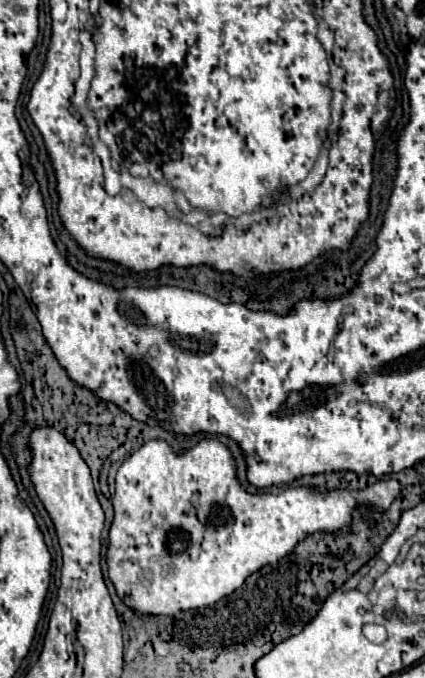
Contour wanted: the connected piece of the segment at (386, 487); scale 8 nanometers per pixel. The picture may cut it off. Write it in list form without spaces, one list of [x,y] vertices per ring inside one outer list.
[[[202,439],[196,447],[192,447],[190,451],[186,451],[184,455],[176,455],[172,451],[172,447],[166,441],[148,441],[144,443],[134,455],[130,455],[130,459],[126,459],[116,475],[116,491],[112,497],[114,503],[114,521],[110,525],[110,533],[108,533],[108,551],[106,551],[106,563],[108,563],[108,577],[116,587],[118,597],[122,599],[124,605],[128,605],[130,609],[136,609],[136,613],[140,615],[174,615],[178,611],[188,611],[188,609],[198,609],[198,607],[206,607],[212,605],[216,601],[220,601],[222,597],[230,595],[234,589],[238,589],[246,577],[254,571],[258,571],[262,565],[278,561],[280,557],[284,557],[286,553],[290,553],[294,549],[294,545],[306,535],[306,533],[314,533],[314,531],[346,531],[350,517],[352,517],[352,509],[356,505],[374,505],[380,511],[386,511],[392,503],[392,499],[400,493],[400,483],[390,479],[390,481],[378,481],[374,485],[368,485],[364,491],[330,491],[330,493],[314,493],[312,489],[304,489],[304,487],[288,487],[282,493],[274,495],[274,493],[260,493],[260,495],[252,495],[246,493],[240,483],[236,481],[236,465],[234,459],[230,455],[230,451],[218,443],[216,439]]]

